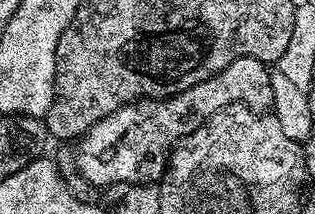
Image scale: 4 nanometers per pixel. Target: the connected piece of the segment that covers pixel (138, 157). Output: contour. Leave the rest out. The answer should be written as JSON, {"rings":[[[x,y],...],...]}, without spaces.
{"rings":[[[245,56],[228,62],[212,78],[163,100],[136,100],[120,110],[108,114],[96,126],[87,130],[77,141],[78,168],[81,179],[94,183],[101,190],[110,184],[154,184],[166,175],[168,157],[175,144],[206,123],[212,114],[231,106],[242,106],[265,113],[274,103],[272,98],[271,69],[262,61]]]}

